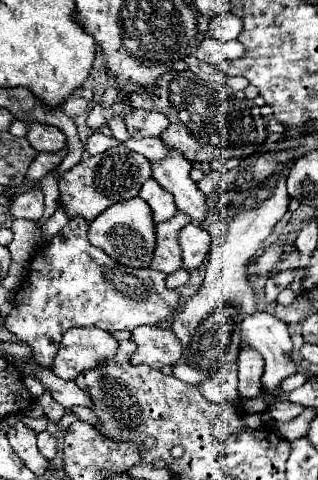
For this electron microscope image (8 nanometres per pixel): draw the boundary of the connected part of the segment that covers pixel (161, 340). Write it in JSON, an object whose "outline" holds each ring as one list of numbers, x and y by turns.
{"outline":[[141,327,133,331,137,351,133,363,145,363,153,369,175,365,181,359,181,341,173,331,161,327]]}

